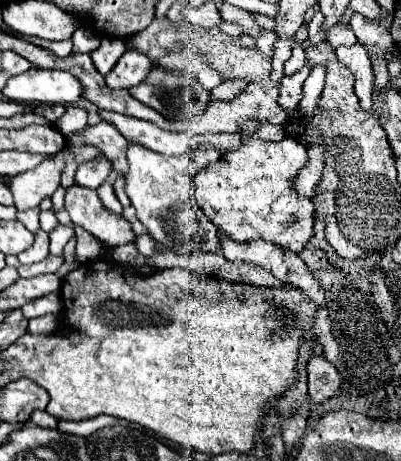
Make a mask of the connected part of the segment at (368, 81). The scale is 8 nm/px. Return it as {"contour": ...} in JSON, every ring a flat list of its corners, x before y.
{"contour":[[356,43,352,47,338,47,336,55,340,63,344,63,356,77,356,95,360,99,360,107,374,115,372,111,372,87,374,87,374,71,372,71,372,59,366,53,366,49]]}

